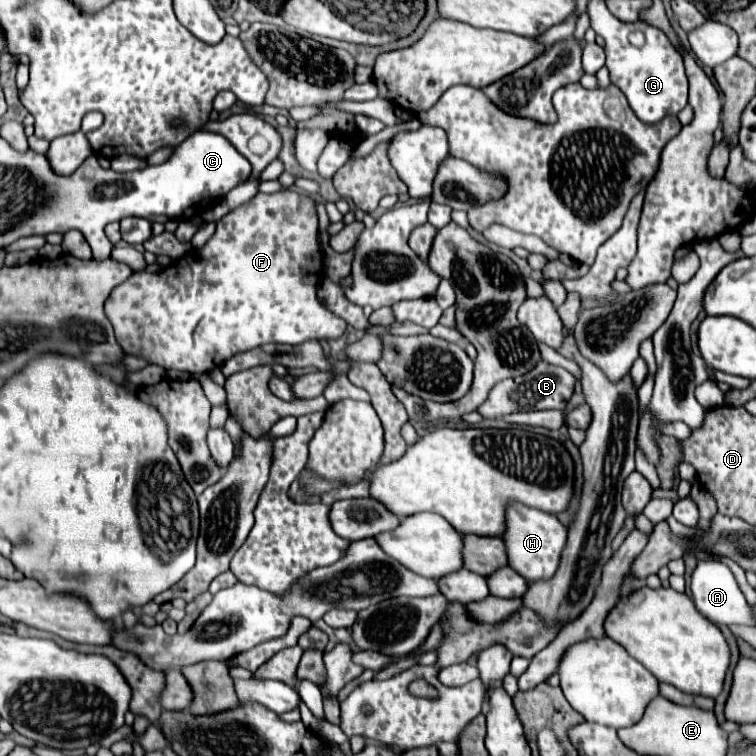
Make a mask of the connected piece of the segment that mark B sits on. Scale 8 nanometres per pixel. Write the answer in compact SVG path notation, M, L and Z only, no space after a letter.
M541 360L529 374L525 374L521 378L501 380L489 392L489 398L481 404L481 408L477 412L481 412L481 416L485 416L485 418L501 418L505 414L519 412L519 410L549 410L549 408L565 410L565 406L573 394L573 388L575 388L573 374L569 374L565 368L551 366Z

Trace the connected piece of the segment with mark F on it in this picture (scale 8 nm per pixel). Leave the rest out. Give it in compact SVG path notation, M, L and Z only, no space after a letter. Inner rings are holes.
M281 190L275 194L261 194L259 192L251 202L231 210L227 216L217 220L217 232L201 250L191 250L187 256L175 260L173 264L169 264L167 268L163 268L157 274L133 272L131 278L127 278L123 284L119 284L113 290L113 294L105 302L105 314L107 314L109 322L113 322L117 342L121 344L121 348L127 354L145 356L151 364L157 364L161 368L175 368L175 370L185 370L185 372L193 374L193 372L211 372L215 366L219 366L221 362L225 362L233 354L243 352L243 350L251 350L251 348L257 348L257 346L263 346L269 342L303 344L307 340L335 340L335 338L339 338L347 328L345 320L335 316L333 312L329 312L315 296L315 286L321 280L321 268L323 268L323 254L319 250L319 276L317 276L317 240L315 240L315 236L317 236L317 214L315 214L315 202L311 198L297 194L293 190Z

